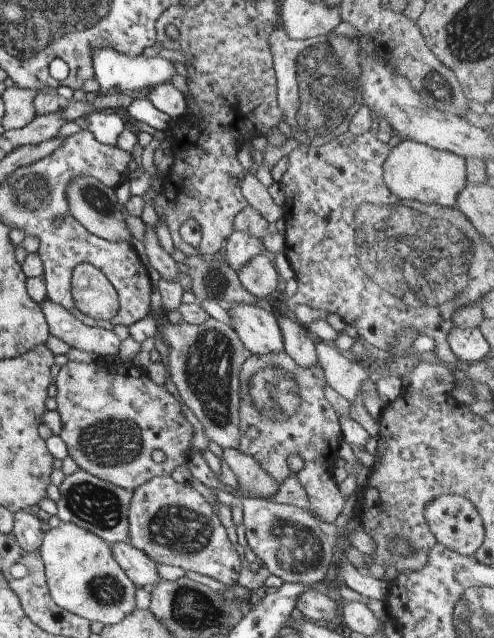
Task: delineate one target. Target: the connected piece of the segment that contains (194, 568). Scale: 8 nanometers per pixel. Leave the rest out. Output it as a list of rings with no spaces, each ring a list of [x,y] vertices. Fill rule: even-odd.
[[[156,476],[132,491],[127,509],[127,540],[131,547],[141,551],[153,563],[175,566],[210,577],[226,586],[233,586],[243,569],[247,557],[232,544],[223,525],[213,513],[211,505],[189,483],[175,483],[170,476]]]

